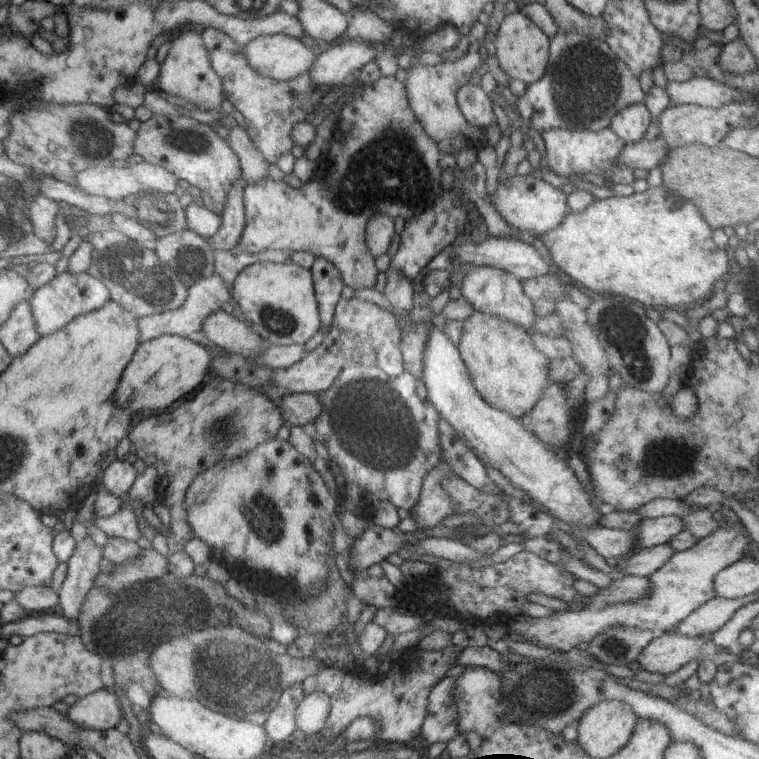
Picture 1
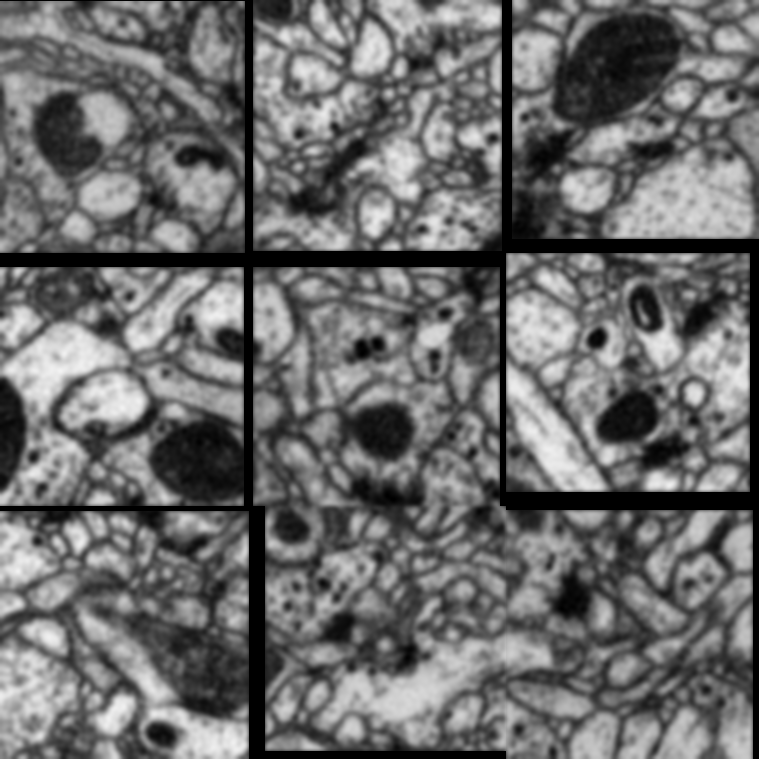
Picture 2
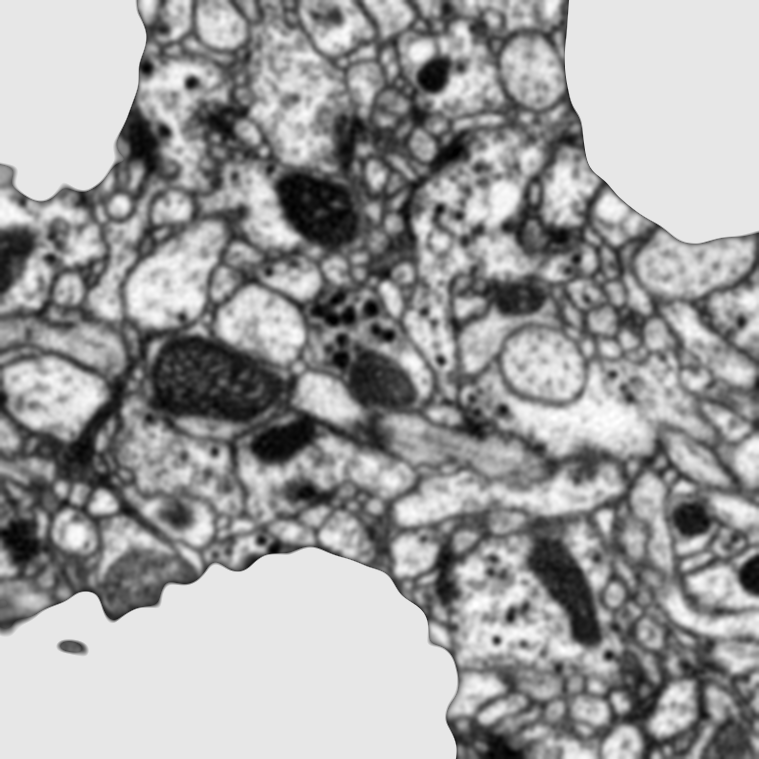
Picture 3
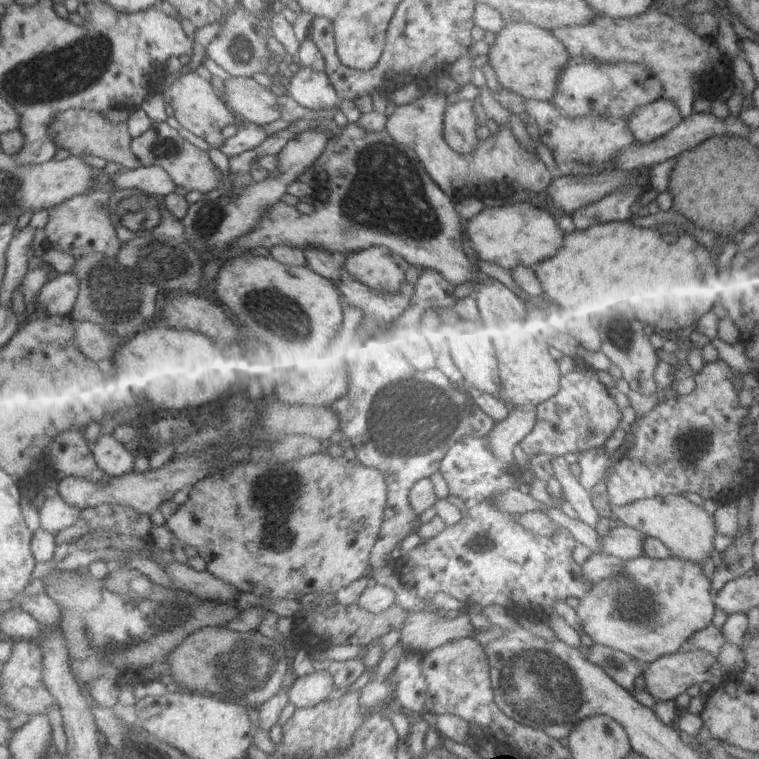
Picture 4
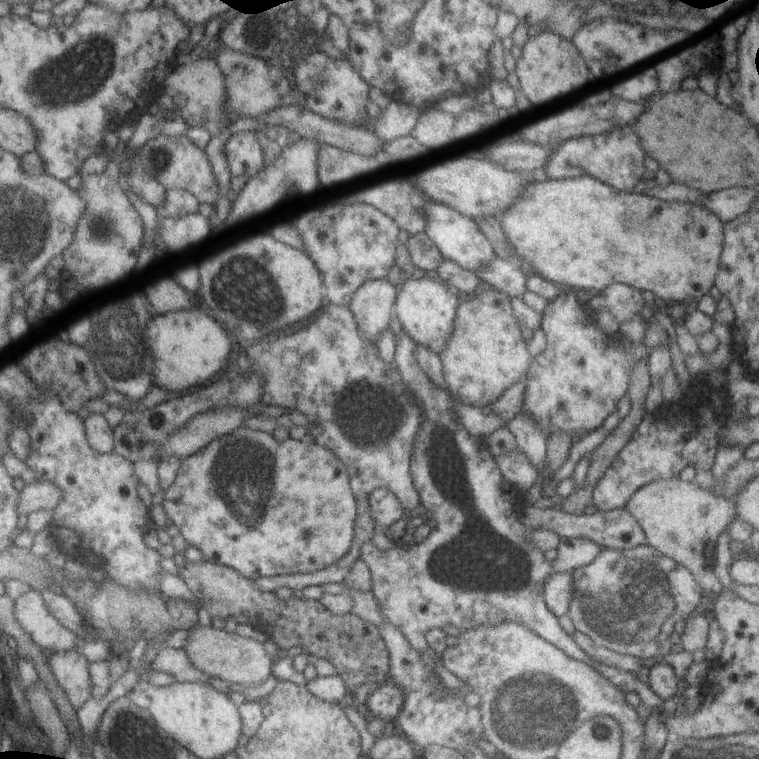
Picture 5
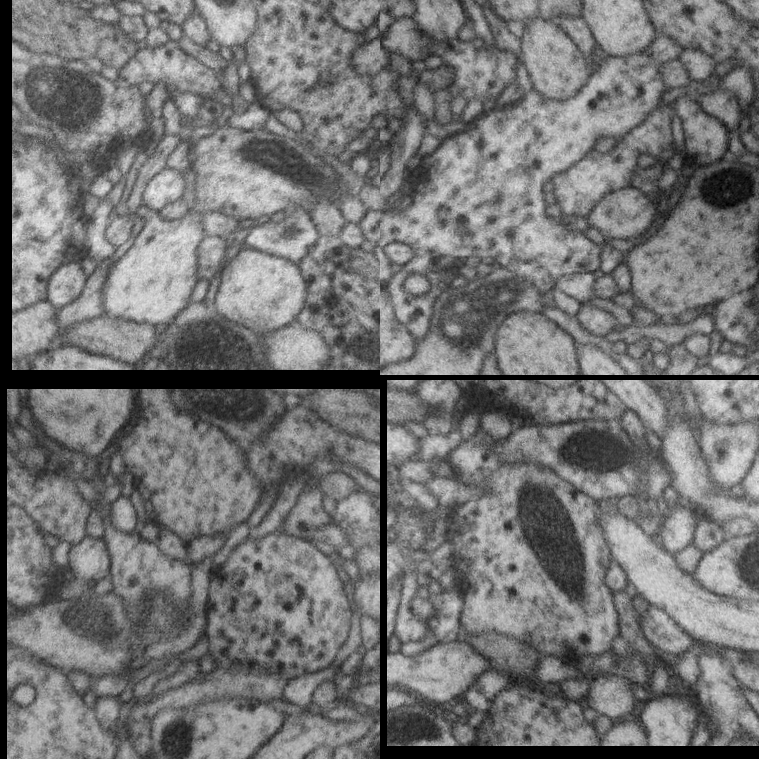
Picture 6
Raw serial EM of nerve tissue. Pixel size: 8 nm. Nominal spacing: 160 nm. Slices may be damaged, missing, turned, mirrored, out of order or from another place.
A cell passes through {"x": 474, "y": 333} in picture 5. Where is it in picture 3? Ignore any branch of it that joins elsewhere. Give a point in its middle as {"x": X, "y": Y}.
{"x": 542, "y": 364}

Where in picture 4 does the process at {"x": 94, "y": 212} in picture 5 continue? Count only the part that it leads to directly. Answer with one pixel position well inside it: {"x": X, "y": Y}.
{"x": 77, "y": 225}

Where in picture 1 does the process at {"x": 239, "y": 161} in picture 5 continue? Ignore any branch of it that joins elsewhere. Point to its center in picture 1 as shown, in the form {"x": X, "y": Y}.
{"x": 271, "y": 108}

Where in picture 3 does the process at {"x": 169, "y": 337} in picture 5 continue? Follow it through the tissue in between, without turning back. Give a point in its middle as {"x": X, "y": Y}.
{"x": 48, "y": 395}

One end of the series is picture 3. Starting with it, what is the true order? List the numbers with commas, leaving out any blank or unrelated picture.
3, 6, 2, 1, 4, 5

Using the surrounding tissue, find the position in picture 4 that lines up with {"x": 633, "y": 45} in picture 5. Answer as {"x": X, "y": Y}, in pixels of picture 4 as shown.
{"x": 634, "y": 44}

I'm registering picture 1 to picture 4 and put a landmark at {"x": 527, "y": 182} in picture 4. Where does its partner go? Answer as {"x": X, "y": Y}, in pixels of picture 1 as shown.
{"x": 520, "y": 154}

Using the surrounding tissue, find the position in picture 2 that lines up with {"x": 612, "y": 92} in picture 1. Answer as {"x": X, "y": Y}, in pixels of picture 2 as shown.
{"x": 653, "y": 60}

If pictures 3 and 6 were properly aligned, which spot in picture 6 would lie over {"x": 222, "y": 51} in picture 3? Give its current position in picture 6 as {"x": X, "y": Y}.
{"x": 240, "y": 36}

